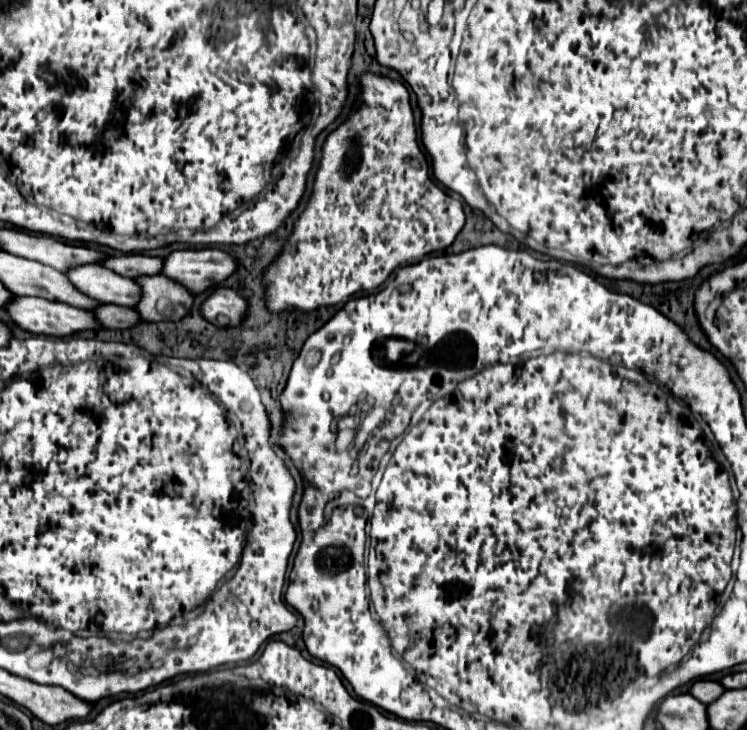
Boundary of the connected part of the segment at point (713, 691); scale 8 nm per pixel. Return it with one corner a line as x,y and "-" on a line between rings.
698,680
698,682
692,684
690,694
696,700
700,700
702,704
708,704
708,702
714,702
714,698
718,698
722,690
724,690
724,686
720,686
720,682
714,682
714,680

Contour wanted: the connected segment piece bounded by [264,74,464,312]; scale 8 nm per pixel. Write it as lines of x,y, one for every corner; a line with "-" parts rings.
364,74
360,108
354,110
352,116
326,138
322,148
322,162
314,180
314,194
308,202
308,208
298,218
294,234
286,242
280,260
276,260
264,276
268,282
266,306
274,312
292,308
316,310
348,300
360,290
374,290
382,282
386,282
396,266
414,260
418,262
434,250
448,248
464,226
464,220
458,214
464,214
462,202
448,196
428,176
426,156
416,142
408,90
396,80
376,74

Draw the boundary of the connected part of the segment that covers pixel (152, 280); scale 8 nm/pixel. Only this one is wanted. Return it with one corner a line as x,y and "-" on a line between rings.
162,274
136,278
136,282
142,286
142,300
136,310
144,320
178,322
180,318
190,314
194,294
186,286
180,286
180,282
172,282

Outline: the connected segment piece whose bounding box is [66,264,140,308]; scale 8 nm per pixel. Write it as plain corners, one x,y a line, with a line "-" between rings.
78,266
70,272
66,272
70,282
90,298
96,298
100,302
108,304
120,304
134,308
136,298
140,298
140,290
136,290
136,282
130,278
124,278
108,268
102,266

